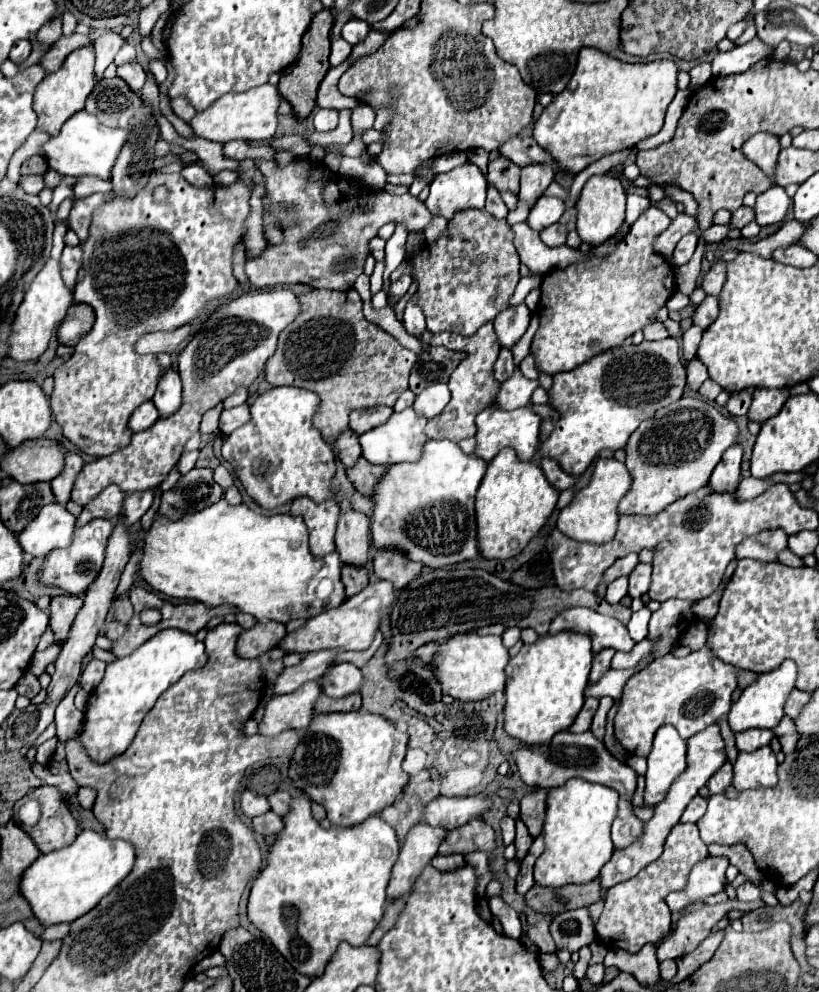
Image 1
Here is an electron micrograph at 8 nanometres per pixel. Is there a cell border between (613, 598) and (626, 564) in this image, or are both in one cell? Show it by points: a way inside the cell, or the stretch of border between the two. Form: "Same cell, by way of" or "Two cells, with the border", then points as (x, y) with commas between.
Two cells, with the border (604, 597), (606, 590), (608, 589), (608, 586), (612, 582), (614, 582), (614, 580), (617, 580), (622, 576), (628, 577)

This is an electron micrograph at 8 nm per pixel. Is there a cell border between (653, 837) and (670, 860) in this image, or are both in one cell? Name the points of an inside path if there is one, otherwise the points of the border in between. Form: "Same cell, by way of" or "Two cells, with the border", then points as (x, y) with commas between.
Two cells, with the border (619, 883), (628, 880), (628, 878), (633, 878), (644, 866), (657, 860), (664, 851), (667, 837), (670, 835), (672, 828), (679, 823)

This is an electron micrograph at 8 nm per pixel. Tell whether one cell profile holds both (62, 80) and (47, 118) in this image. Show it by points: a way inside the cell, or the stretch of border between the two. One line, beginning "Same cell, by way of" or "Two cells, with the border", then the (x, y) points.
Same cell, by way of (50, 120)

